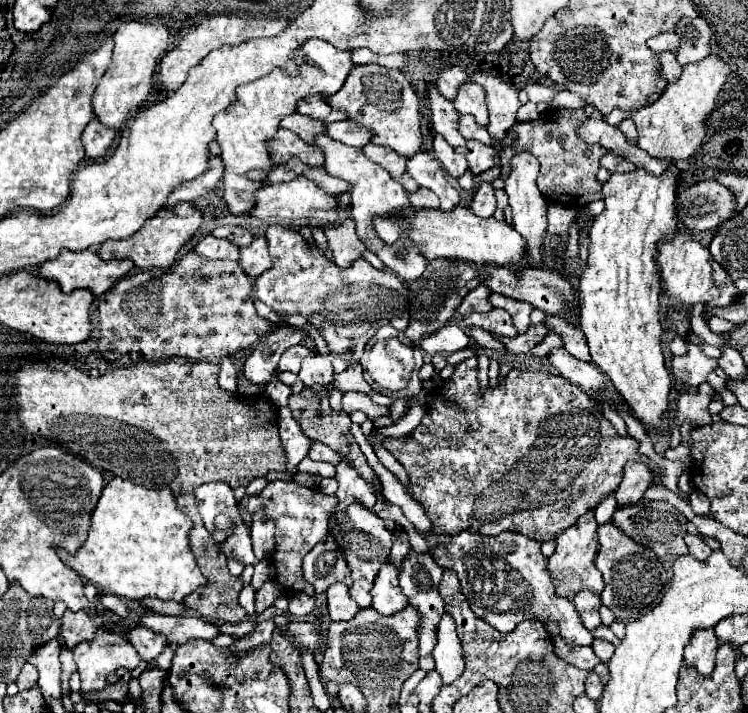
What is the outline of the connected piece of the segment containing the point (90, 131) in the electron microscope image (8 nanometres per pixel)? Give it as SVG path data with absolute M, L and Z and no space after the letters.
M93 119L83 131L83 147L87 151L87 159L91 161L103 159L111 149L113 139L115 139L115 131L107 131L107 127L101 127L101 123Z

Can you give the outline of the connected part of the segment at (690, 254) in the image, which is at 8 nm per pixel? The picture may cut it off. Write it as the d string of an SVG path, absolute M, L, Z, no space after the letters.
M677 231L673 239L661 239L659 241L659 255L657 263L661 267L661 279L665 285L665 291L671 299L677 299L683 307L691 307L699 301L715 301L719 297L719 289L713 283L711 265L709 265L711 253L707 247L703 247L699 241L693 239L691 231Z

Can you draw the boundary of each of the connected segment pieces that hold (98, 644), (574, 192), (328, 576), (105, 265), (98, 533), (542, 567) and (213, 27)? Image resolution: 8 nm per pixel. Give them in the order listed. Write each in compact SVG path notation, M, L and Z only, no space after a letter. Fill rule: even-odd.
M99 627L93 641L83 641L73 653L81 675L81 691L97 691L107 685L107 675L119 667L135 669L139 655L123 637Z
M549 109L545 111L539 119L535 121L527 121L527 123L515 123L511 127L511 131L515 133L515 141L513 141L513 147L507 147L501 155L501 179L505 180L510 174L511 159L515 153L519 151L527 151L527 153L533 153L539 163L541 163L541 173L539 173L539 191L551 201L551 203L563 203L563 205L569 205L577 211L585 209L591 201L597 201L601 199L601 183L597 181L597 169L599 169L599 159L607 153L603 147L599 145L589 145L585 143L579 135L577 135L577 129L581 127L583 123L583 109Z
M327 537L303 559L303 573L317 593L325 593L335 581L351 585L351 569L333 537Z
M61 251L61 255L57 259L45 261L39 267L39 275L45 275L45 279L53 279L57 283L61 283L61 289L65 293L73 291L73 289L89 289L93 291L93 295L103 295L105 291L109 291L113 287L113 283L117 279L121 279L121 275L125 275L129 269L133 267L131 261L103 261L95 251Z
M115 477L105 485L93 511L85 547L77 555L61 551L61 559L103 593L123 599L155 597L183 603L197 587L207 585L191 551L191 529L193 521L179 511L171 489L147 489Z
M461 531L449 543L435 547L433 559L441 567L453 567L461 581L461 591L469 601L471 611L487 625L501 633L511 633L525 619L553 619L561 627L561 637L567 645L585 647L593 643L593 635L583 627L573 603L555 595L555 587L547 573L547 559L541 553L541 543L523 533L499 533L485 537L471 531Z
M221 15L213 16L201 23L197 23L197 27L193 27L193 31L189 31L175 49L167 51L165 57L161 59L161 69L157 75L157 85L161 91L171 93L177 91L183 81L185 75L189 73L191 67L195 67L205 55L209 55L209 51L221 47L221 45L239 45L243 41L249 41L253 37L267 37L273 35L277 31L281 31L285 27L285 19L251 19L251 15L241 15L237 19L221 19ZM245 31L245 33L243 33Z

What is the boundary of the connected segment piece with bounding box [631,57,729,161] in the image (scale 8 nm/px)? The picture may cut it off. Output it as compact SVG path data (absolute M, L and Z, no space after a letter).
M705 57L701 63L685 65L683 75L675 83L667 85L665 95L655 105L631 115L639 131L639 147L657 159L689 159L705 137L705 121L715 109L715 99L727 81L727 75L729 67L719 57Z

